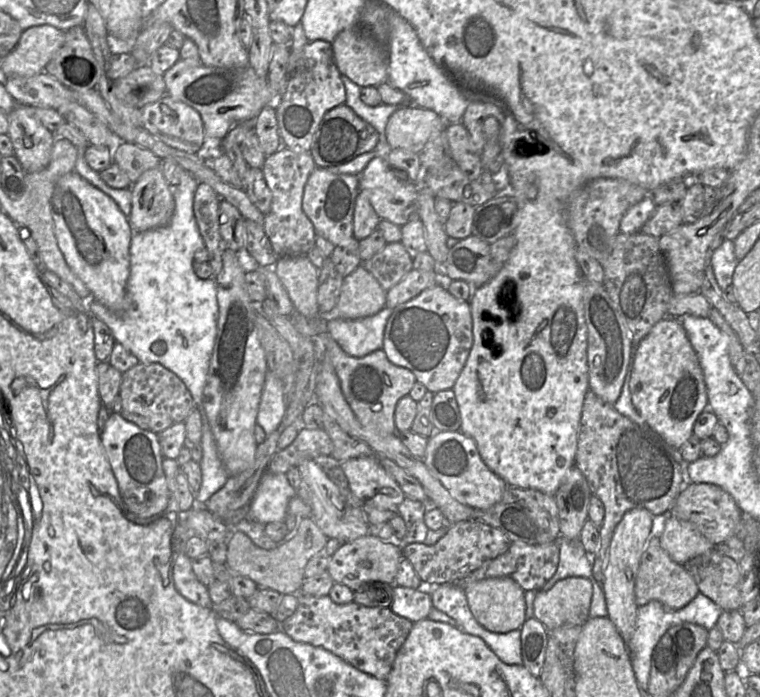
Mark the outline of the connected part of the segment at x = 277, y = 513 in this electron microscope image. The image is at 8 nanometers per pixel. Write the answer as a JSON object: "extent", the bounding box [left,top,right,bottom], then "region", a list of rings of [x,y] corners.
{"extent":[245,472,297,525],"region":[[[265,472],[248,507],[248,516],[245,519],[263,525],[284,522],[288,514],[288,503],[295,496],[297,490],[290,485],[286,474]]]}

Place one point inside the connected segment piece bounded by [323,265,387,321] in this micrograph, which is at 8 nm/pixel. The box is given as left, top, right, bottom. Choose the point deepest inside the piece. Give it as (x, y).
(361, 295)

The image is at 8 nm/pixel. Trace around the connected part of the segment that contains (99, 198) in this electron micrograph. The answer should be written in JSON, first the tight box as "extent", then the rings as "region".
{"extent":[51,171,133,313],"region":[[[76,171],[63,175],[51,199],[54,233],[59,249],[72,272],[91,292],[91,299],[115,313],[127,305],[130,243],[133,230],[118,205]]]}

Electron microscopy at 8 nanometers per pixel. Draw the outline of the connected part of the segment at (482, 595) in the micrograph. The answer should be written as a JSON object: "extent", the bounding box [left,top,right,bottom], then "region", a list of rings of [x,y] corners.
{"extent":[464,578,526,633],"region":[[[488,578],[464,588],[469,609],[475,620],[493,633],[508,633],[520,629],[526,620],[524,590],[511,578]]]}

